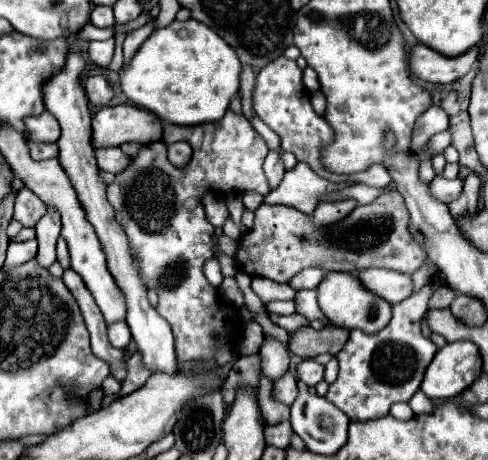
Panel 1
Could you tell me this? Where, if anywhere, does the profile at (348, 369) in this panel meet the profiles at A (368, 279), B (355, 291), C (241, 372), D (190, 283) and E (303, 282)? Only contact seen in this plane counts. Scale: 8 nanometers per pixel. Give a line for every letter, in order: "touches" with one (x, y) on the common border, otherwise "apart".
A: touches (403, 300)
B: touches (376, 331)
C: apart
D: apart
E: apart

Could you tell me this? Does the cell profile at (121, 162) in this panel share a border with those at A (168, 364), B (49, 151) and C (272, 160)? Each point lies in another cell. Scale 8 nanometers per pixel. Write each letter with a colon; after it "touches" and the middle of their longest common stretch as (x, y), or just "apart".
A: touches (95, 157)
B: apart
C: apart

